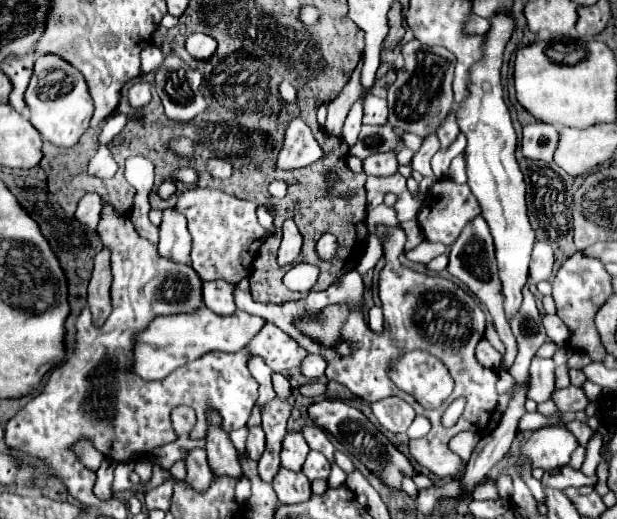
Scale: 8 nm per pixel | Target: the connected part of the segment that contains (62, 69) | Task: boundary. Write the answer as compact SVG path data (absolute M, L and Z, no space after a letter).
M55 53L37 57L31 83L25 91L25 103L29 107L31 125L41 133L43 141L57 147L73 147L89 129L89 121L93 117L93 101L85 77Z

